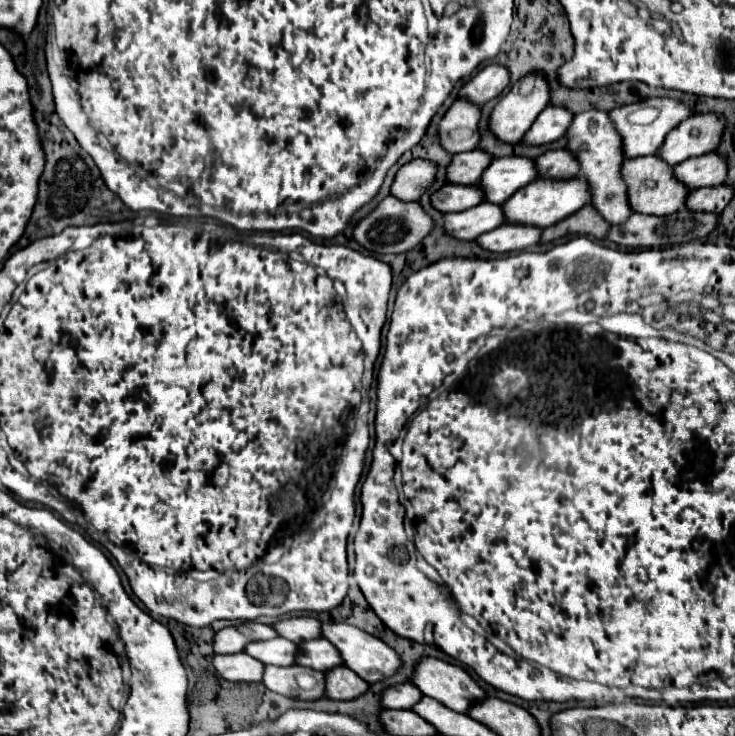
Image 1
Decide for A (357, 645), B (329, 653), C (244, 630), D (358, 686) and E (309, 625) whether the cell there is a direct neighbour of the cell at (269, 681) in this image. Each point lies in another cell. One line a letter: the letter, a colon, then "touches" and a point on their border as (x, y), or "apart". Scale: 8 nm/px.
A: apart
B: touches (310, 667)
C: apart
D: touches (325, 684)
E: apart

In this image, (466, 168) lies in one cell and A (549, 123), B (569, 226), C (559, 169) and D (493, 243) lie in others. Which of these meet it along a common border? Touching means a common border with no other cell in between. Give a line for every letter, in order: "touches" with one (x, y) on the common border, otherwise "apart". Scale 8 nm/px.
A: apart
B: apart
C: apart
D: apart

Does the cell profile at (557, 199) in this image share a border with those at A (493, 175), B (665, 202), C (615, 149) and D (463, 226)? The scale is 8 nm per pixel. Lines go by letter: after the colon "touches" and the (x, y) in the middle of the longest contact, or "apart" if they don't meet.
A: touches (519, 189)
B: apart
C: touches (587, 187)
D: touches (504, 213)

